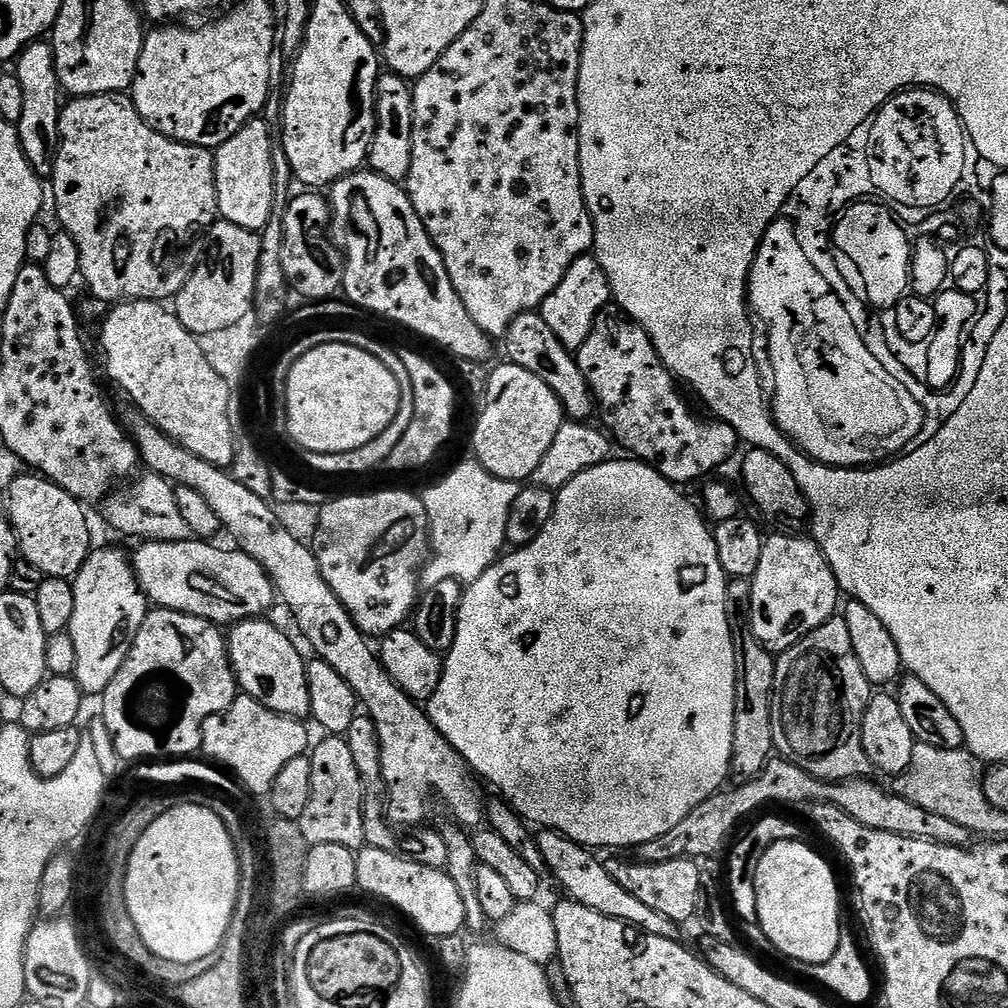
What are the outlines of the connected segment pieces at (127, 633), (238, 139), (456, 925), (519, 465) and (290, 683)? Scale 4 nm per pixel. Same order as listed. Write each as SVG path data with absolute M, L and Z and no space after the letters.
M99 548L88 553L86 562L72 580L74 618L70 618L67 630L74 638L74 651L78 654L74 679L80 691L89 697L99 697L110 686L110 682L114 682L114 674L122 670L122 662L126 662L134 646L134 638L138 638L138 630L142 630L142 622L150 611L150 601L136 581L136 570L129 553L124 553L120 548Z
M267 119L250 120L242 126L242 130L238 130L238 134L234 134L214 152L219 215L234 222L234 226L242 226L257 234L263 233L270 222L272 207L276 205L272 157L274 137L268 127Z
M363 847L359 849L356 858L356 882L359 891L369 892L388 904L393 904L400 912L405 912L422 931L428 936L441 938L459 933L464 928L464 903L462 894L458 894L458 886L448 876L447 871L430 866L418 866L418 862L403 860L393 852L378 850L377 848Z
M503 362L489 371L488 388L485 390L482 403L484 409L476 420L476 429L472 432L472 448L476 451L475 459L497 480L515 480L524 482L535 477L542 458L546 458L546 450L554 442L554 434L566 422L564 407L560 399L542 382L542 378L534 378L530 370L522 370L522 366L511 362Z
M257 618L231 625L226 643L232 671L236 674L236 683L243 695L252 696L259 704L274 710L280 716L292 716L295 720L307 721L311 717L312 707L306 660L300 657L291 638L282 629L275 628L270 621L268 618Z

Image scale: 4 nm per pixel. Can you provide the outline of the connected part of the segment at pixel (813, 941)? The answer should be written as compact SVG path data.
M799 839L778 841L758 865L758 874L754 878L756 891L756 924L764 931L764 936L784 956L797 960L800 966L826 963L838 950L842 931L840 924L840 888L836 885L836 876L832 868L808 844Z

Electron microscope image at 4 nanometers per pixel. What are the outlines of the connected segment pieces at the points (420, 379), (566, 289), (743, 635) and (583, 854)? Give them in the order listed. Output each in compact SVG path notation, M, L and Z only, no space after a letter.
M401 347L399 354L410 374L410 386L414 386L414 418L410 418L410 426L402 434L402 442L398 442L394 454L390 454L386 468L392 472L412 472L426 467L451 438L456 424L456 388L448 381L447 374L422 353Z
M585 254L575 260L570 270L566 270L562 282L558 282L556 289L540 303L538 311L546 326L554 330L558 342L562 342L562 346L566 346L566 350L574 354L580 349L582 342L590 338L590 330L594 330L594 322L600 317L600 313L612 303L612 287L606 278L606 270L602 270L595 255Z
M747 580L735 581L728 594L726 614L732 631L734 654L736 655L736 701L734 702L734 750L732 751L733 777L747 782L760 775L760 771L773 759L776 743L772 725L772 691L776 677L776 662L773 653L768 652L752 633L750 615L750 584Z
M544 830L536 836L536 845L544 859L547 875L552 875L558 883L564 887L563 895L567 899L578 902L598 914L606 914L610 918L620 920L623 924L630 924L639 928L646 934L654 934L658 938L670 938L680 940L682 934L681 925L675 924L670 918L658 914L658 910L650 910L641 900L634 898L634 894L622 890L614 878L610 878L608 865L602 859L599 860L593 849L584 847L583 844L574 842L569 836L563 836L555 830Z

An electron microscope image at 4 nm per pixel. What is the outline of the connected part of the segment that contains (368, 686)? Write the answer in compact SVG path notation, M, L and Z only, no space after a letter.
M133 415L132 421L127 421L126 428L130 433L133 442L136 444L136 451L140 454L143 467L149 472L157 472L165 480L173 485L195 490L206 498L209 506L213 507L214 514L218 514L220 527L225 533L232 535L232 540L239 551L246 553L250 558L257 560L264 568L264 572L272 579L272 587L275 588L277 597L286 607L292 611L292 616L296 619L296 624L300 627L302 635L308 639L310 647L316 651L315 655L326 662L326 666L331 666L337 674L342 674L354 690L357 701L362 705L363 711L374 722L378 730L380 739L380 765L384 775L384 786L386 789L386 815L393 825L396 826L420 826L425 823L428 816L428 807L432 804L432 796L437 796L444 803L444 808L452 812L451 819L459 827L465 830L476 830L485 823L486 804L476 793L477 781L474 773L468 764L456 751L446 742L446 738L432 725L432 720L427 711L417 701L410 699L406 693L397 686L388 676L375 647L370 645L369 637L361 632L356 623L352 621L352 616L342 606L338 594L330 590L326 578L322 578L322 570L318 566L318 558L311 547L308 548L280 521L280 516L275 512L273 505L267 500L263 500L248 490L242 482L235 479L231 471L214 466L206 462L206 458L198 458L198 454L190 454L177 442L171 440L162 430L158 430L149 420L143 416Z

